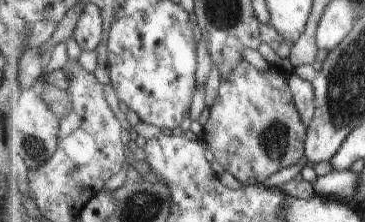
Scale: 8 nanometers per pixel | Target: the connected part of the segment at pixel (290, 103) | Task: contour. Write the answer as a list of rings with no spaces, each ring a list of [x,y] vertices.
[[[251,62],[240,64],[229,79],[222,80],[219,94],[211,106],[210,118],[203,128],[204,139],[223,167],[235,175],[244,185],[261,185],[279,170],[297,164],[306,154],[306,142],[310,127],[303,124],[303,116],[297,108],[295,94],[289,84],[289,72],[276,65],[261,71]]]

